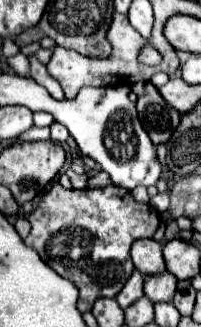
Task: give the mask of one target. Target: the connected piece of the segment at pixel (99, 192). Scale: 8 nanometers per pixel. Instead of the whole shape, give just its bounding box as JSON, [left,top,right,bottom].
[25,181,159,311]

